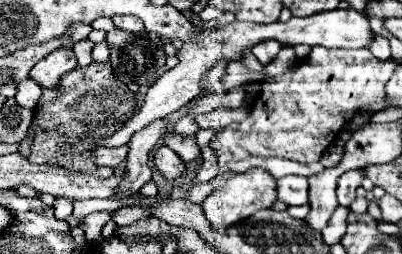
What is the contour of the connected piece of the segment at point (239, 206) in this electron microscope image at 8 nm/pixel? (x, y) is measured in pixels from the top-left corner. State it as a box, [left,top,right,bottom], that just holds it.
[201,169,277,229]

